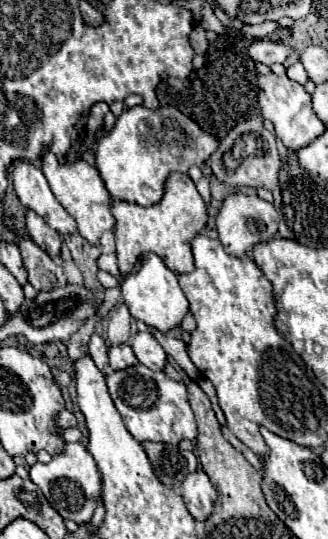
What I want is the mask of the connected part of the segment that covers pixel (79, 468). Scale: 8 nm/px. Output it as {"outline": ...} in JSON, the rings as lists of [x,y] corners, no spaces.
{"outline":[[[66,443],[64,451],[54,455],[50,463],[40,463],[40,461],[34,463],[30,467],[30,479],[38,485],[48,503],[64,519],[72,519],[76,523],[92,519],[96,501],[100,497],[100,473],[92,455],[86,451],[84,443]]]}

